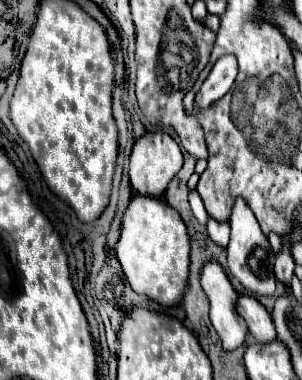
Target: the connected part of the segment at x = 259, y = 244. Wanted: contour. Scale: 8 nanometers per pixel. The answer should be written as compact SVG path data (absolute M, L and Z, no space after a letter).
M236 199L232 217L230 217L230 243L228 243L228 269L230 273L252 293L256 295L272 295L276 289L276 275L274 275L274 251L268 243L268 237L262 233L254 213L246 205L246 201Z

